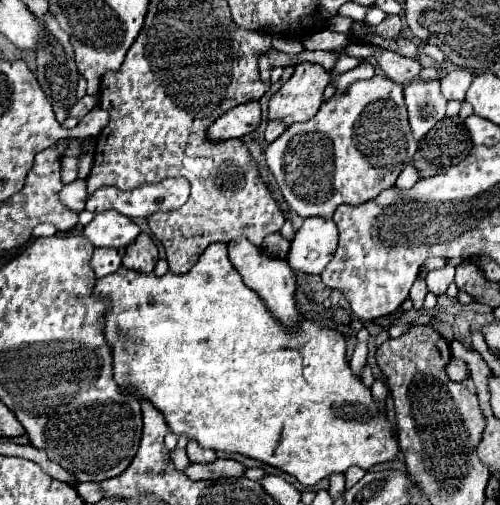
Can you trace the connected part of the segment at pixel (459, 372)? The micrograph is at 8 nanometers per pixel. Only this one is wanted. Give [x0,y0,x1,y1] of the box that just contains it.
[446,358,468,378]

